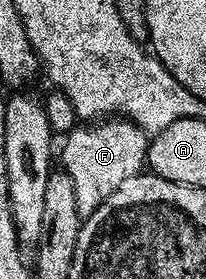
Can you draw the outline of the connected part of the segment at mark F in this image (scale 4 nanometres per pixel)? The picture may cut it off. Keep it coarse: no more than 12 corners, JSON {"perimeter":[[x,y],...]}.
{"perimeter":[[125,119],[81,128],[61,165],[86,221],[142,174],[150,142]]}

